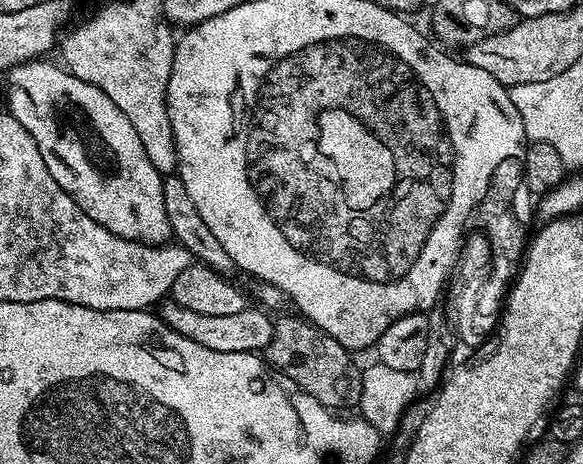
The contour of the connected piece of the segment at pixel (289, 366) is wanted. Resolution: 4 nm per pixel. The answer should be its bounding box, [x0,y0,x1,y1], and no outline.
[266,316,362,411]

